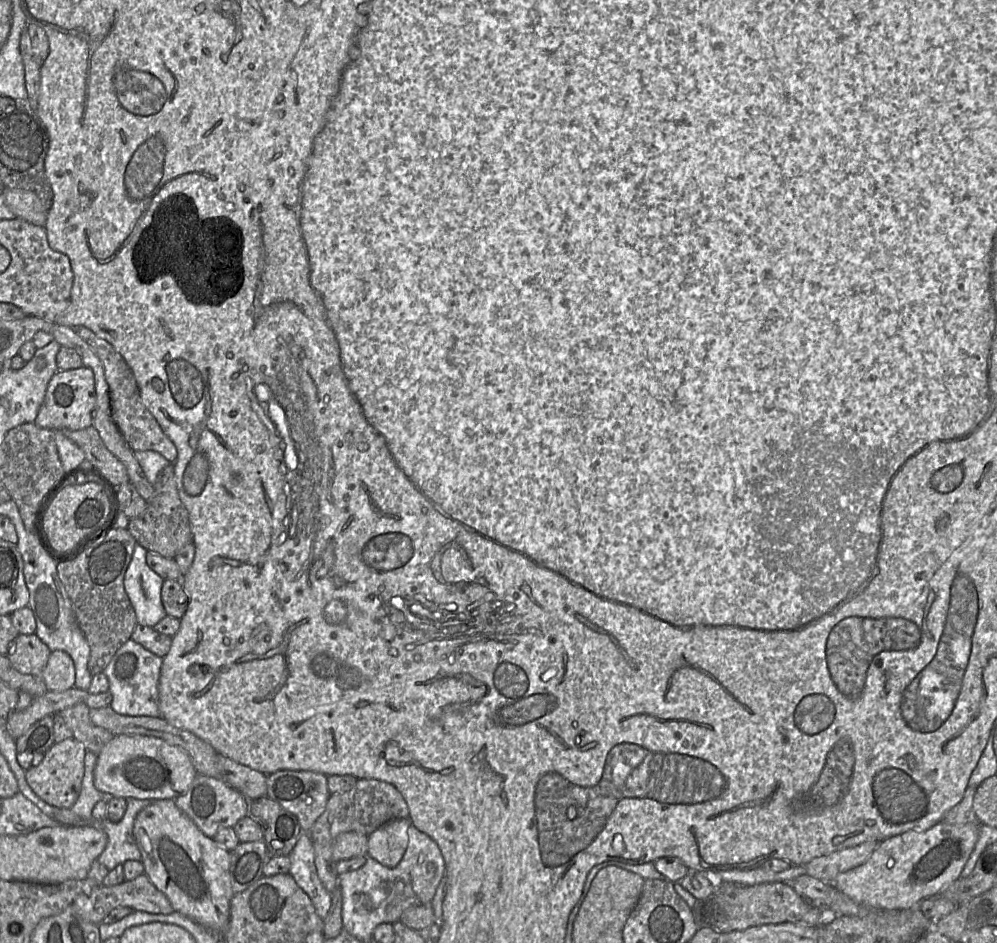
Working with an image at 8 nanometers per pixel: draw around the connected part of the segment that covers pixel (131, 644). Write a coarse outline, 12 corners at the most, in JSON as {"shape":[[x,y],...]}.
{"shape":[[132,639],[104,674],[110,707],[160,716],[163,658]]}

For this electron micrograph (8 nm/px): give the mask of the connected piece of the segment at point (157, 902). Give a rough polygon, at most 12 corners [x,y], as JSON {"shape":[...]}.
{"shape":[[145,873],[95,886],[71,905],[97,925],[117,907],[175,911]]}

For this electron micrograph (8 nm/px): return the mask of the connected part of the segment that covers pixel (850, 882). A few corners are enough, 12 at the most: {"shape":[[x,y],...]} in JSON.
{"shape":[[981,824],[881,841],[833,885],[870,909],[918,908],[960,878]]}

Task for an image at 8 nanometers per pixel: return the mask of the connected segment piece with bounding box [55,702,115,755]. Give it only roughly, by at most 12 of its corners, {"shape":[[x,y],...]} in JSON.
{"shape":[[82,702],[55,715],[98,755],[115,735],[94,725]]}

